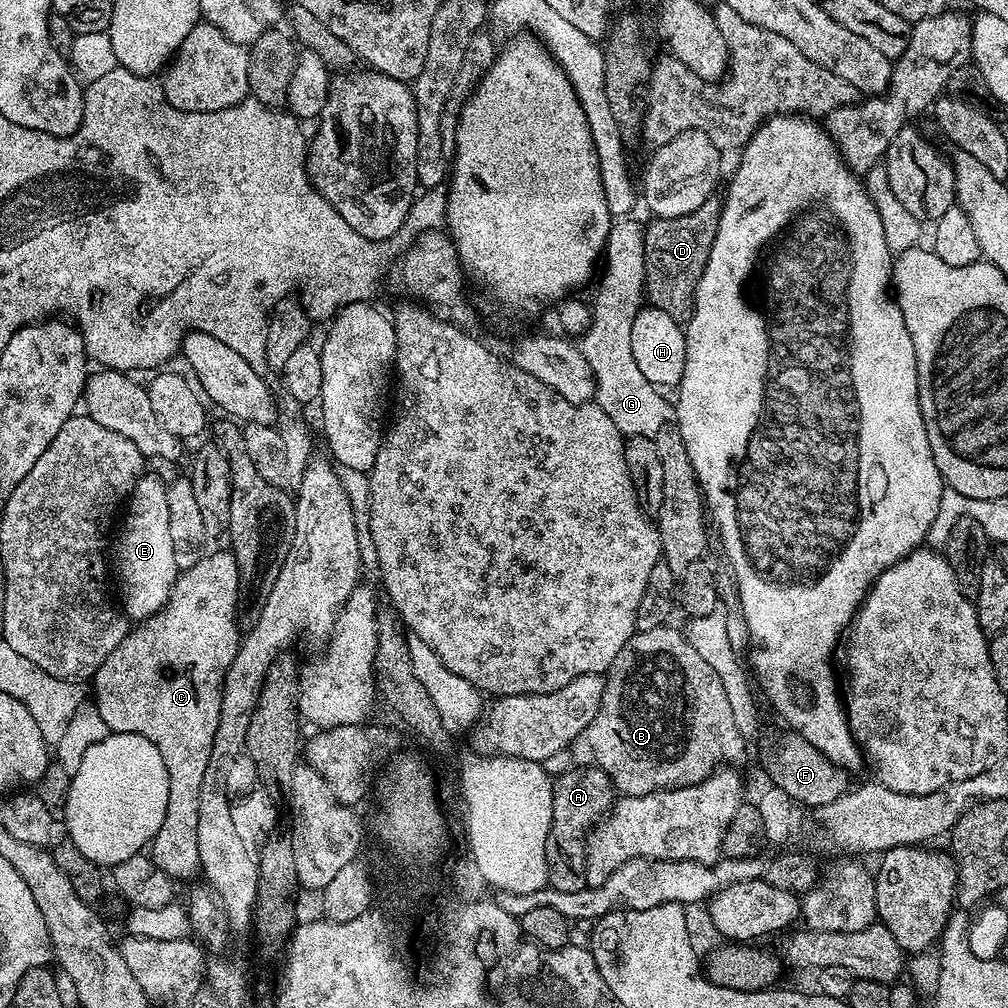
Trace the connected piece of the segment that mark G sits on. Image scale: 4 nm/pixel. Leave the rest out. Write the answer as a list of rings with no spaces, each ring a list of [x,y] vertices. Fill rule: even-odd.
[[[636,218],[613,219],[612,229],[608,232],[606,245],[606,260],[608,265],[604,268],[604,277],[596,288],[596,297],[590,300],[592,312],[592,324],[579,337],[578,347],[582,358],[590,366],[590,370],[596,379],[595,403],[606,410],[610,422],[618,426],[618,430],[624,437],[644,435],[656,437],[663,428],[669,427],[674,420],[674,404],[671,399],[667,400],[665,393],[646,378],[646,374],[634,362],[634,350],[632,349],[632,331],[634,330],[634,318],[638,315],[646,300],[644,290],[644,230],[645,225],[639,224]]]

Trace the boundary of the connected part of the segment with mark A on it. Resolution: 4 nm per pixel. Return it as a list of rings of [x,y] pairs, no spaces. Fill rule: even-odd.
[[[572,768],[552,781],[552,825],[545,850],[548,866],[547,887],[560,891],[578,891],[585,887],[584,858],[578,845],[590,829],[614,803],[612,780],[600,768]]]

